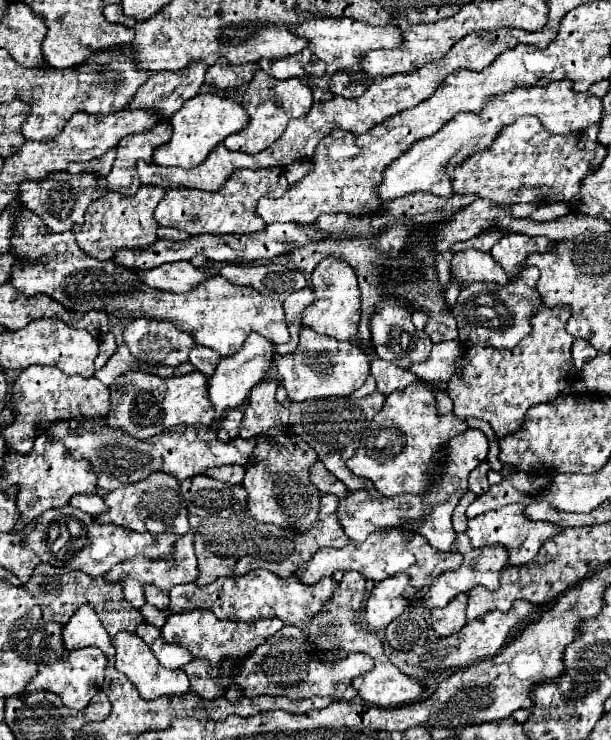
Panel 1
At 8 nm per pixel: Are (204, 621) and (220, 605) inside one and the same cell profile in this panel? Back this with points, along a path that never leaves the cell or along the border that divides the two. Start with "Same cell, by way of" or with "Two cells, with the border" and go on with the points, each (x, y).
Two cells, with the border (161, 629), (172, 614), (189, 612), (198, 608), (212, 611), (216, 618), (222, 620), (257, 622), (264, 618), (278, 617), (285, 625)

